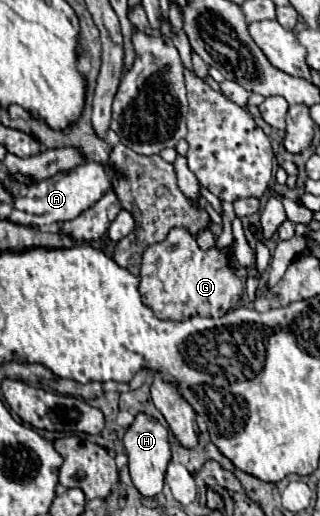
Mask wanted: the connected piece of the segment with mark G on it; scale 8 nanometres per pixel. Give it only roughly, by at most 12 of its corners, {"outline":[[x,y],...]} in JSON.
{"outline":[[186,228],[142,256],[160,320],[220,318],[242,298],[228,250]]}

